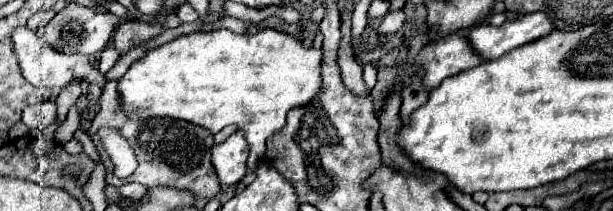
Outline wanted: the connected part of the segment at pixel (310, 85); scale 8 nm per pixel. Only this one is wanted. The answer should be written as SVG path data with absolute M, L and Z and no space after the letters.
M266 28L254 36L234 34L230 30L194 32L166 42L136 60L118 80L118 96L122 110L134 122L144 118L176 118L198 124L212 134L220 132L228 124L236 124L250 144L248 168L254 172L266 156L266 138L286 124L288 110L294 106L304 106L310 102L310 98L314 98L314 94L318 94L318 90L322 90L320 64L322 50L306 48L294 36L278 30Z

